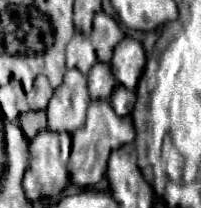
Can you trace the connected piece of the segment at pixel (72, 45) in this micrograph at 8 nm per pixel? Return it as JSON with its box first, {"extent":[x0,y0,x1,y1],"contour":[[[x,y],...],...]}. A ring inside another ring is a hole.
{"extent":[67,32,97,74],"contour":[[[77,32],[67,46],[67,68],[77,68],[81,74],[87,74],[95,62],[97,56],[89,42],[89,36]]]}

